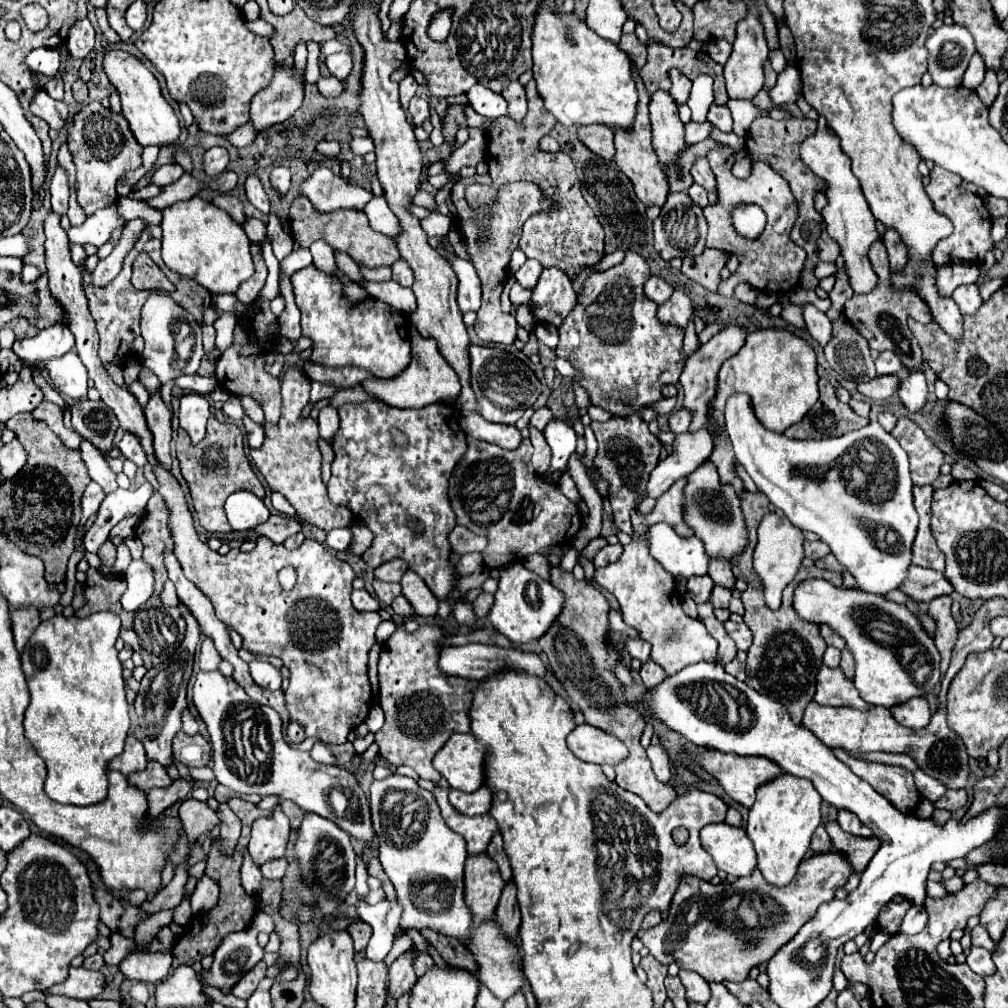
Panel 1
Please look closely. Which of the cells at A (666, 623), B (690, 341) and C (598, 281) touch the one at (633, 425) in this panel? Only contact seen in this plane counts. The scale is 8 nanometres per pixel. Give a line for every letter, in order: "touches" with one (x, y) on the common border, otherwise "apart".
A: touches (631, 521)
B: apart
C: touches (630, 416)

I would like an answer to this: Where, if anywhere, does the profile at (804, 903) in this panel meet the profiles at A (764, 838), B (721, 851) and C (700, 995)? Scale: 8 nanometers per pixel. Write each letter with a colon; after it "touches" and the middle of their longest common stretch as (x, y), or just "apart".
A: touches (788, 882)
B: touches (743, 876)
C: touches (696, 973)

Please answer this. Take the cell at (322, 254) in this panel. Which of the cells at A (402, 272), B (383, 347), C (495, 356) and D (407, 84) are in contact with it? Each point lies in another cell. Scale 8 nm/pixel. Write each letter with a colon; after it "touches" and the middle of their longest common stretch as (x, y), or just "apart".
A: apart
B: touches (322, 270)
C: apart
D: apart

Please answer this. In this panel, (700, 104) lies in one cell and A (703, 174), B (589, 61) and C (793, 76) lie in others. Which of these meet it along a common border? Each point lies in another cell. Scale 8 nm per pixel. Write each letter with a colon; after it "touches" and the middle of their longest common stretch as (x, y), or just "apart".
A: apart
B: apart
C: apart

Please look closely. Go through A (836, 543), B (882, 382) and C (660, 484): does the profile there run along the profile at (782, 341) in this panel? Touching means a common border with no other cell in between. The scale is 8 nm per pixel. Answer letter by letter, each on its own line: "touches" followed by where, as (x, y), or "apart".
A: touches (754, 413)
B: apart
C: touches (713, 447)

